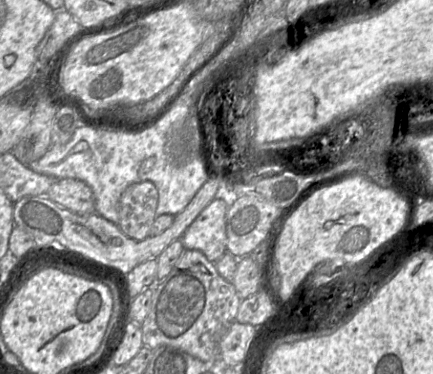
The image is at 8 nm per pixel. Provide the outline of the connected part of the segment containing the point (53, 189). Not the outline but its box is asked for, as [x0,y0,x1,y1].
[46,178,95,215]

